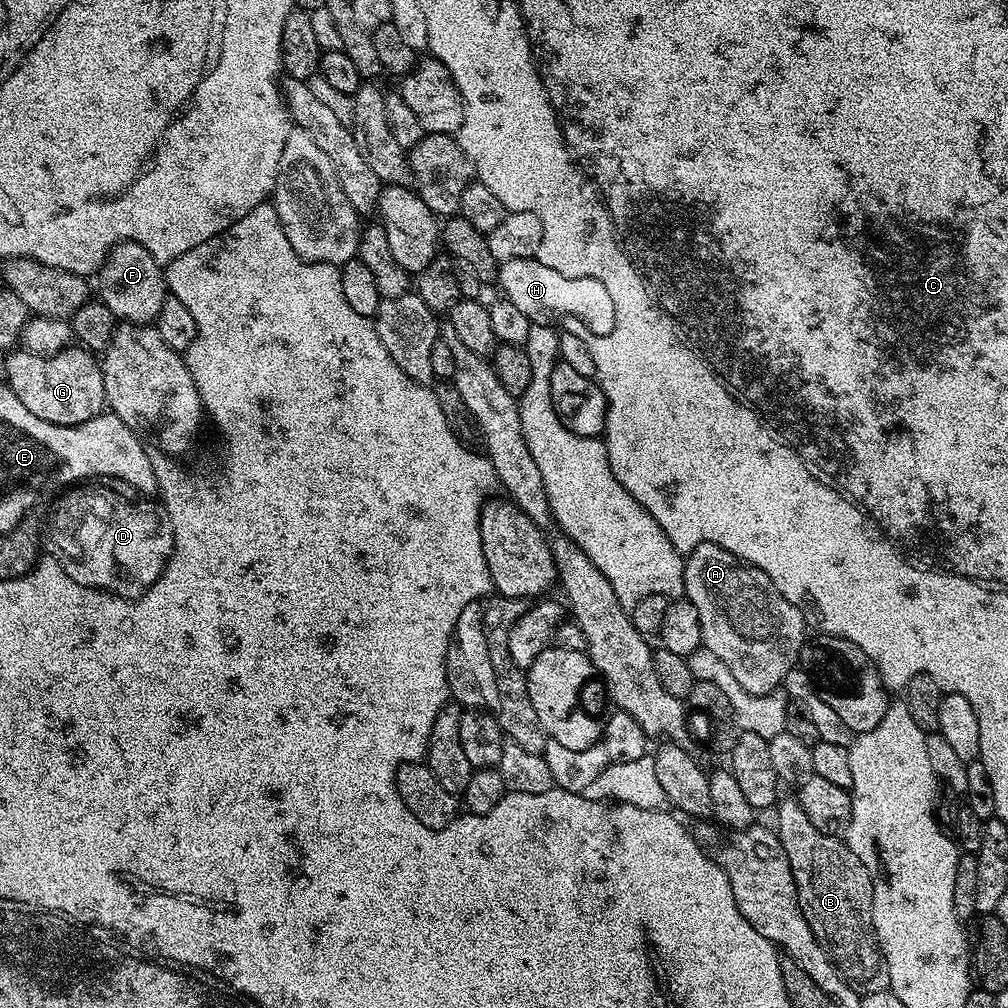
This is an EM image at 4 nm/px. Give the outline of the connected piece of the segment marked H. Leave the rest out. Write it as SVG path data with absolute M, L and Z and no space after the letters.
M510 258L499 261L499 284L504 291L503 299L514 302L533 322L552 322L555 316L575 318L598 334L608 334L616 325L616 301L610 298L610 290L589 276L573 278L550 266L542 266L535 258Z

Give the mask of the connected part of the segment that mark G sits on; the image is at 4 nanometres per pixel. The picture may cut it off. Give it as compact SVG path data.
M69 346L52 356L40 356L25 350L12 350L4 360L4 376L7 387L11 388L18 402L30 410L30 414L42 418L42 422L54 422L58 426L74 426L99 416L105 411L104 369L101 361L83 346Z

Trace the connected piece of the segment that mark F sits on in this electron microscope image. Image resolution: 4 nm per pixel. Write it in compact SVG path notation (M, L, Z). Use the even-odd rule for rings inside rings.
M123 240L109 250L108 257L100 267L98 279L98 298L120 322L151 325L158 310L162 310L162 302L170 295L165 269L157 263L148 248L133 240Z

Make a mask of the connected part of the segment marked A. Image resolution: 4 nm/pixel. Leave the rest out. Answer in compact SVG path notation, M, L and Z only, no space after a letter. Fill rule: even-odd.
M700 544L686 556L684 596L698 610L703 647L718 654L750 694L777 691L786 674L797 667L806 643L805 618L753 564L745 564L717 544Z

